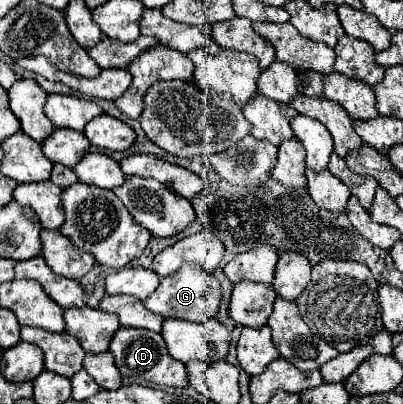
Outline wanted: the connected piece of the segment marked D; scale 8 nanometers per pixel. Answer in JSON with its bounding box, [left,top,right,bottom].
[109,327,187,387]

